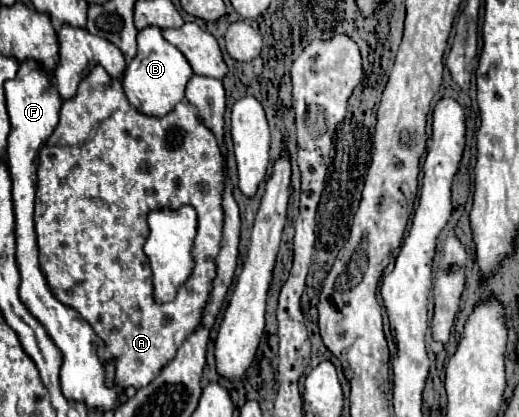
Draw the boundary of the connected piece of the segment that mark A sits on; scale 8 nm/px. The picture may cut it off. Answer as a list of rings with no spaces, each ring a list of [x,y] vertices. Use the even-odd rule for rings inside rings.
[[[97,65],[95,69],[91,69],[91,73],[79,83],[77,95],[71,101],[65,101],[61,105],[61,113],[59,113],[59,125],[53,131],[53,135],[47,139],[45,147],[39,153],[39,169],[37,169],[37,199],[35,199],[35,229],[37,229],[37,245],[39,245],[39,261],[41,261],[41,269],[45,271],[47,283],[51,281],[51,291],[55,293],[55,297],[73,307],[75,311],[81,313],[81,317],[93,327],[93,331],[105,341],[105,349],[101,349],[101,357],[103,359],[117,359],[117,367],[115,367],[115,381],[121,387],[129,387],[133,385],[135,389],[141,389],[145,385],[149,385],[161,371],[161,367],[175,357],[177,349],[181,347],[181,343],[185,341],[185,337],[201,323],[201,313],[205,309],[207,303],[207,295],[211,291],[211,281],[215,277],[215,257],[219,253],[219,241],[221,241],[221,225],[223,225],[223,209],[221,209],[221,191],[223,191],[223,157],[219,151],[219,145],[215,141],[215,135],[197,119],[197,111],[195,107],[191,107],[187,101],[179,103],[171,113],[167,113],[165,117],[147,117],[141,115],[125,97],[123,87],[119,83],[119,79],[113,79],[107,75],[107,71]],[[179,205],[193,205],[199,217],[199,227],[197,227],[197,237],[195,237],[195,247],[193,247],[193,257],[195,257],[195,271],[189,277],[189,281],[179,289],[175,301],[165,303],[165,305],[157,305],[153,301],[153,287],[151,287],[151,267],[149,267],[149,259],[143,253],[143,243],[149,235],[149,227],[147,227],[147,213],[153,209],[161,209],[161,207],[179,207]]]

